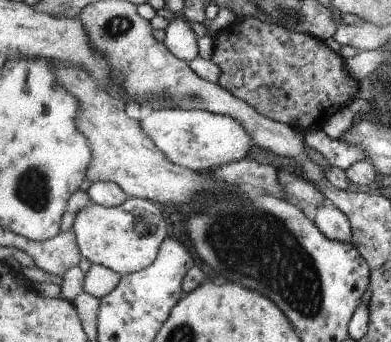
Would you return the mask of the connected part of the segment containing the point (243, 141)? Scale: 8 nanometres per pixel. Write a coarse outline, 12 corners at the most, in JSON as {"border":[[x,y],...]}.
{"border":[[148,110],[143,131],[193,171],[243,161],[255,147],[231,115]]}

